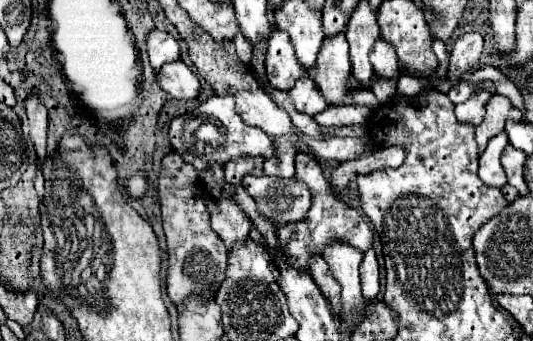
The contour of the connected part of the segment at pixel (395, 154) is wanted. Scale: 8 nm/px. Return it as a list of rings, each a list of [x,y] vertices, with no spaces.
[[[401,144],[397,146],[387,146],[387,148],[379,148],[373,154],[361,156],[357,160],[349,160],[349,162],[341,162],[339,168],[333,172],[331,176],[331,184],[333,184],[333,192],[337,194],[339,190],[343,190],[349,182],[351,176],[359,176],[359,174],[371,174],[375,170],[385,170],[385,168],[399,168],[405,160],[407,152]]]

